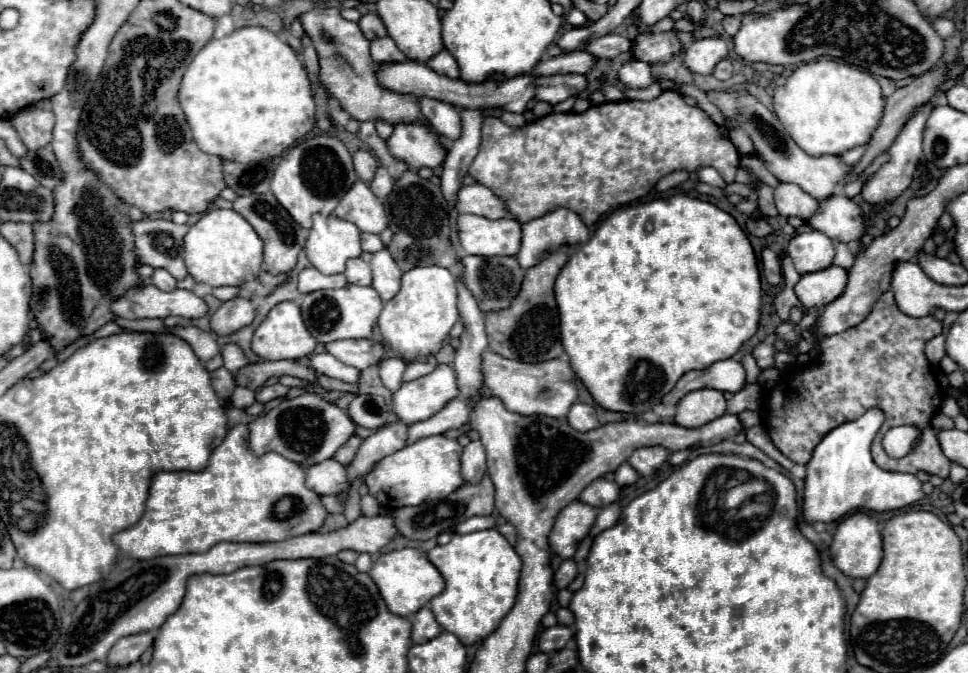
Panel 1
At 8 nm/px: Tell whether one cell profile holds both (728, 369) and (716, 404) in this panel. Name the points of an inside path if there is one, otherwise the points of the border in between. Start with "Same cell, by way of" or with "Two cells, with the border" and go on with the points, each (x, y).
Two cells, with the border (673, 408), (690, 391), (710, 388), (723, 392)

